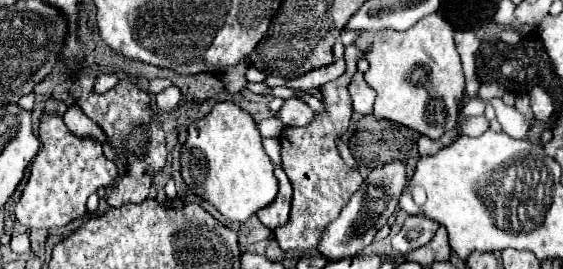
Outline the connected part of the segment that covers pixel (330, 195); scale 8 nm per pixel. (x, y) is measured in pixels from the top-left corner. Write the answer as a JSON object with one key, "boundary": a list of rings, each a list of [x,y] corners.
{"boundary":[[[350,44],[344,52],[346,72],[340,78],[336,78],[334,82],[328,82],[322,86],[322,92],[326,96],[324,98],[326,112],[318,112],[316,120],[310,126],[284,128],[284,132],[280,136],[284,170],[292,182],[292,188],[294,188],[290,220],[284,226],[274,230],[274,236],[282,250],[304,250],[304,252],[314,250],[320,242],[322,230],[334,218],[338,218],[342,206],[346,206],[350,196],[364,182],[364,178],[360,176],[358,170],[344,164],[344,160],[336,148],[336,136],[342,136],[350,124],[352,106],[350,106],[348,84],[350,84],[350,78],[354,76],[354,72],[358,70],[356,64],[360,58],[364,58],[362,50],[358,50],[358,46],[354,46],[354,44]]]}

